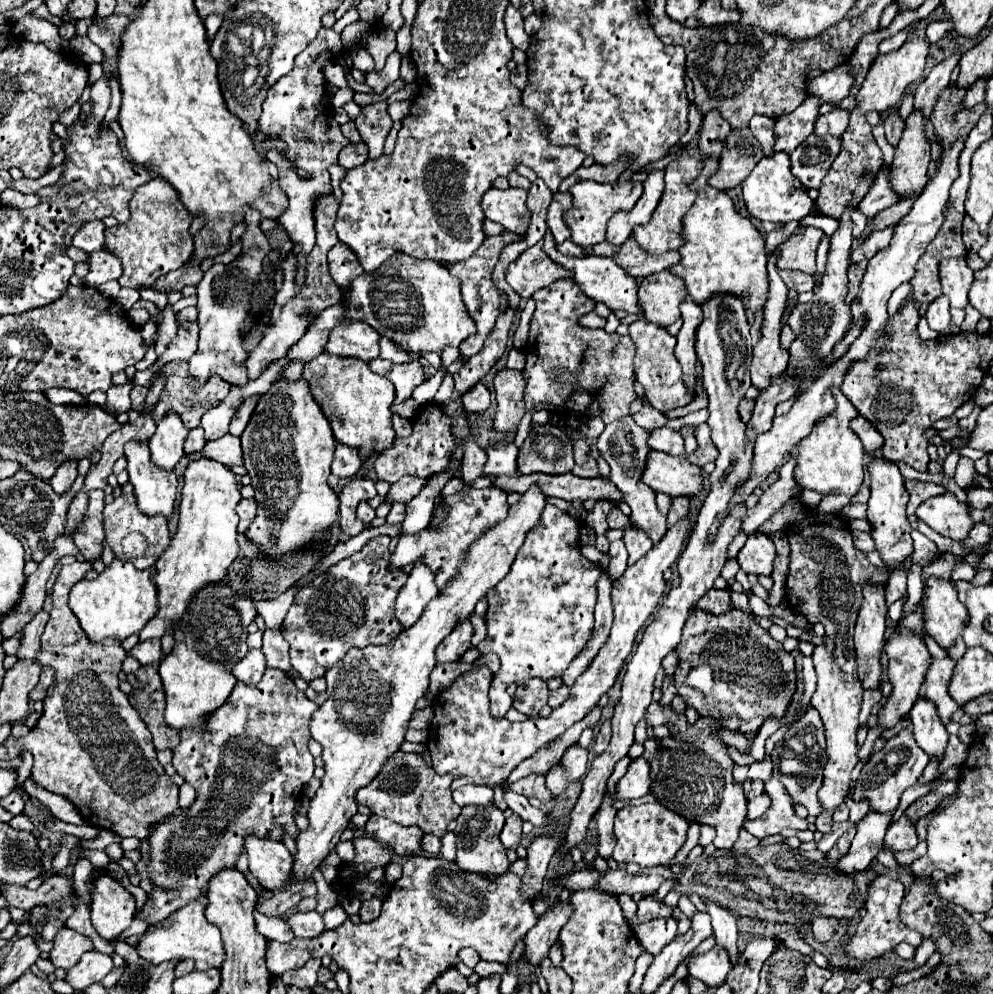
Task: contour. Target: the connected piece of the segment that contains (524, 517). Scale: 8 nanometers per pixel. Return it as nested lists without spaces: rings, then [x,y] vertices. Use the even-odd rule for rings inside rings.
[[[532,486],[526,494],[522,494],[518,504],[510,506],[502,524],[494,524],[494,528],[488,528],[478,540],[474,540],[474,544],[470,544],[466,560],[458,566],[454,580],[438,592],[412,628],[400,632],[400,636],[390,644],[352,648],[324,674],[328,682],[328,700],[314,712],[310,734],[324,748],[322,760],[326,774],[308,806],[308,828],[300,830],[296,836],[294,876],[298,876],[298,880],[294,880],[286,892],[278,894],[264,888],[264,894],[256,900],[256,912],[282,918],[302,898],[316,894],[316,884],[304,882],[312,882],[314,870],[334,850],[340,834],[348,828],[350,818],[356,814],[356,808],[348,808],[348,804],[354,804],[358,788],[370,784],[384,766],[386,758],[392,756],[404,742],[414,704],[428,692],[430,672],[436,666],[436,646],[448,636],[448,632],[468,618],[474,612],[476,602],[510,572],[526,532],[536,526],[544,506],[546,496],[538,486]]]

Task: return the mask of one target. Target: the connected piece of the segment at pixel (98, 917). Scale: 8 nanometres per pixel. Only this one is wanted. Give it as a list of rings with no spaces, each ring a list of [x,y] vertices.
[[[106,872],[94,878],[90,918],[102,938],[114,940],[120,936],[134,920],[134,910],[134,896],[116,878]]]

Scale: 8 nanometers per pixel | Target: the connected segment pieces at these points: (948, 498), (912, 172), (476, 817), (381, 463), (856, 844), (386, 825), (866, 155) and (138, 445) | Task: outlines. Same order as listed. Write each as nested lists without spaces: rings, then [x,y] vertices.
[[[944,492],[922,502],[916,510],[916,516],[942,536],[952,540],[964,540],[974,528],[974,520],[968,512],[968,504],[962,504],[954,494]]]
[[[914,112],[906,120],[906,128],[890,166],[890,184],[900,200],[916,198],[928,184],[930,144],[924,134],[922,114]]]
[[[464,806],[456,818],[456,864],[462,870],[480,874],[504,874],[508,870],[506,848],[500,842],[500,830],[504,826],[504,812],[492,806]]]
[[[426,404],[420,408],[416,414],[414,422],[414,432],[408,438],[398,438],[394,442],[394,448],[388,448],[382,456],[378,456],[374,468],[380,480],[386,482],[396,482],[402,476],[418,476],[418,478],[430,478],[434,474],[442,474],[450,466],[450,456],[454,454],[454,440],[450,434],[450,418],[436,406],[436,404]]]
[[[868,812],[858,822],[858,832],[852,840],[852,846],[848,854],[844,854],[834,868],[842,874],[856,874],[860,870],[866,870],[870,862],[878,856],[882,850],[882,838],[886,834],[886,828],[892,820],[892,814],[880,814],[880,812]]]
[[[370,816],[368,824],[366,824],[366,834],[374,836],[380,844],[386,844],[398,856],[410,856],[410,854],[420,852],[422,830],[418,830],[414,826],[406,828],[406,826],[394,824],[386,818]]]
[[[858,106],[850,112],[850,124],[846,128],[846,132],[842,134],[842,152],[836,156],[832,168],[828,170],[828,176],[824,178],[822,186],[820,186],[820,198],[816,200],[818,210],[824,216],[830,218],[838,218],[844,210],[846,204],[852,198],[852,190],[856,186],[856,182],[862,178],[862,172],[870,172],[870,174],[878,174],[882,168],[882,150],[878,148],[874,136],[872,136],[872,126],[866,122],[866,118],[862,116],[862,112],[858,112]]]
[[[132,440],[124,448],[124,456],[128,460],[128,474],[130,482],[134,484],[134,492],[138,498],[138,508],[148,514],[164,514],[170,516],[174,510],[174,498],[176,498],[176,474],[166,472],[164,468],[158,468],[148,450],[148,442]]]

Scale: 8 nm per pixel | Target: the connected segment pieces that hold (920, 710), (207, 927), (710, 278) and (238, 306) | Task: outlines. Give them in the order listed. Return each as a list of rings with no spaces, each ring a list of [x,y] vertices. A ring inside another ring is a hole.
[[[918,698],[916,704],[912,706],[908,718],[914,726],[912,736],[914,736],[916,744],[928,756],[942,760],[944,748],[948,744],[948,732],[946,732],[942,720],[938,720],[938,712],[934,712],[934,704],[930,704],[930,700]]]
[[[190,902],[174,916],[168,916],[162,924],[148,926],[148,930],[142,934],[142,938],[136,942],[136,952],[140,958],[160,964],[172,958],[192,958],[196,962],[196,970],[208,970],[208,968],[220,968],[224,960],[224,948],[220,942],[220,932],[214,924],[210,924],[204,916],[204,908],[200,902]]]
[[[704,160],[704,168],[694,178],[690,188],[698,192],[692,208],[682,218],[682,238],[684,246],[678,250],[682,260],[670,268],[686,284],[688,296],[696,304],[704,304],[712,296],[732,294],[742,300],[748,300],[752,312],[764,308],[768,300],[768,272],[766,272],[766,250],[764,236],[754,228],[754,224],[740,216],[734,208],[732,198],[708,186],[708,178],[718,170],[718,160]]]
[[[254,208],[244,210],[244,222],[248,230],[242,236],[242,254],[230,262],[230,264],[214,264],[204,278],[200,280],[198,288],[198,350],[188,360],[188,374],[198,382],[204,384],[210,376],[218,376],[226,380],[230,386],[244,386],[248,382],[246,378],[246,350],[242,348],[240,338],[240,326],[246,322],[246,314],[250,308],[250,292],[258,282],[258,274],[262,272],[262,260],[266,258],[266,252],[270,252],[270,244],[264,236],[264,232],[258,228],[260,212]]]

